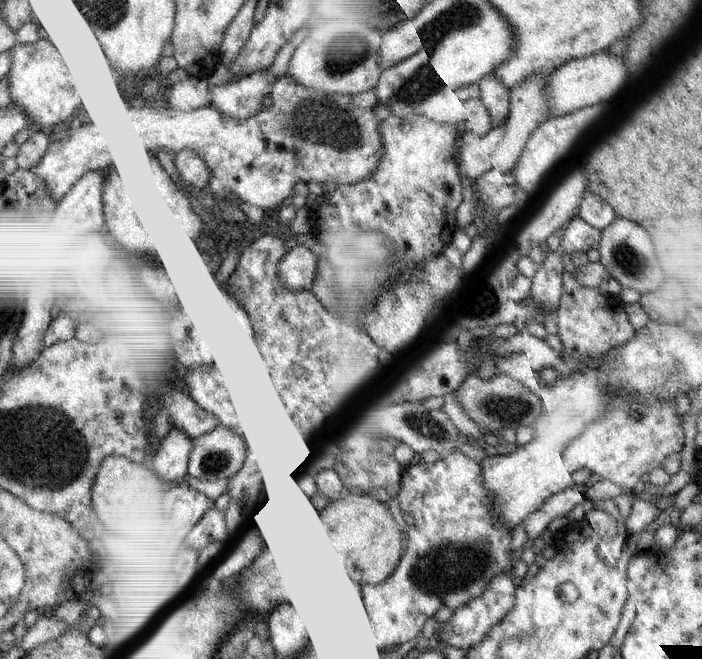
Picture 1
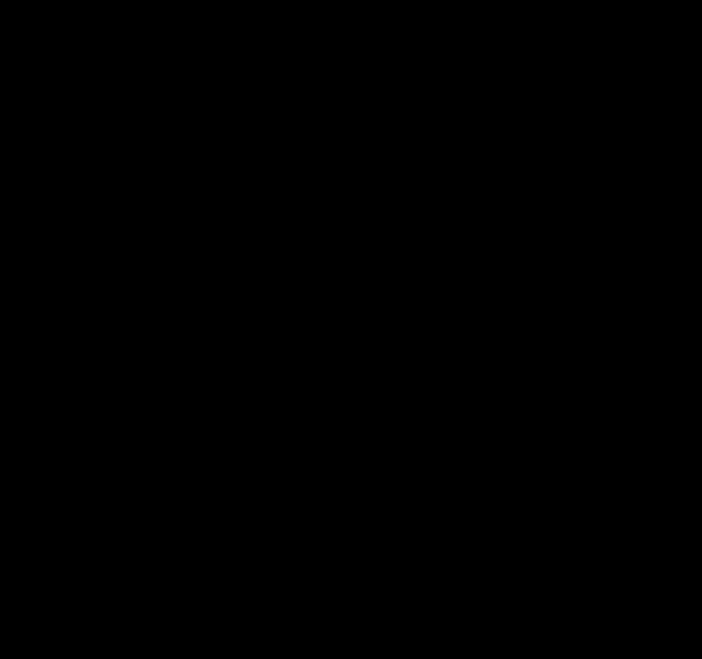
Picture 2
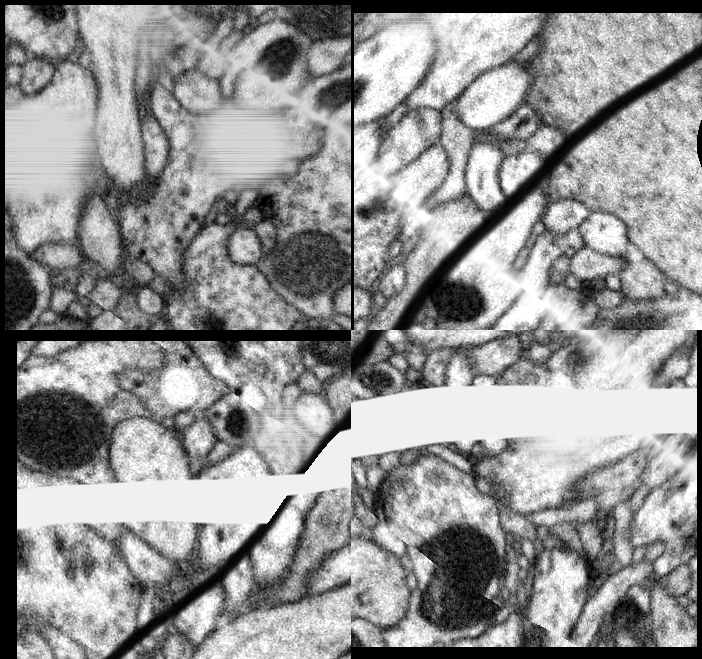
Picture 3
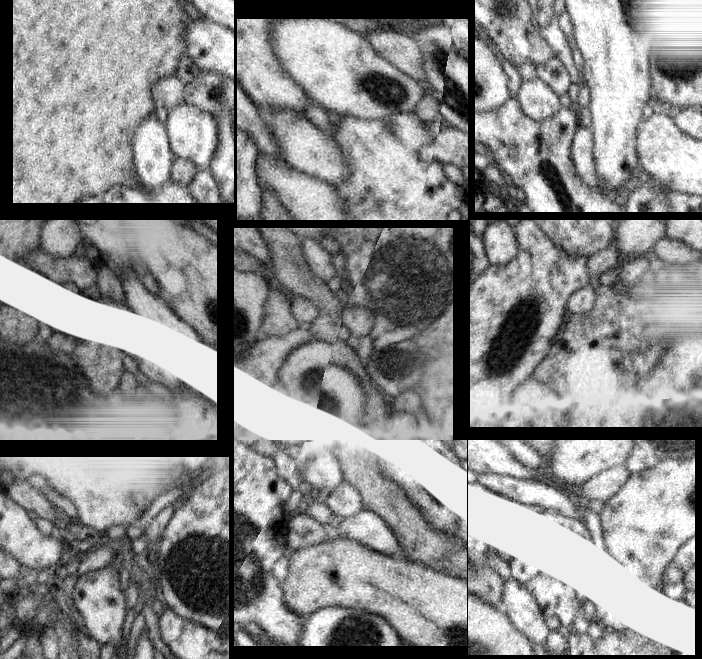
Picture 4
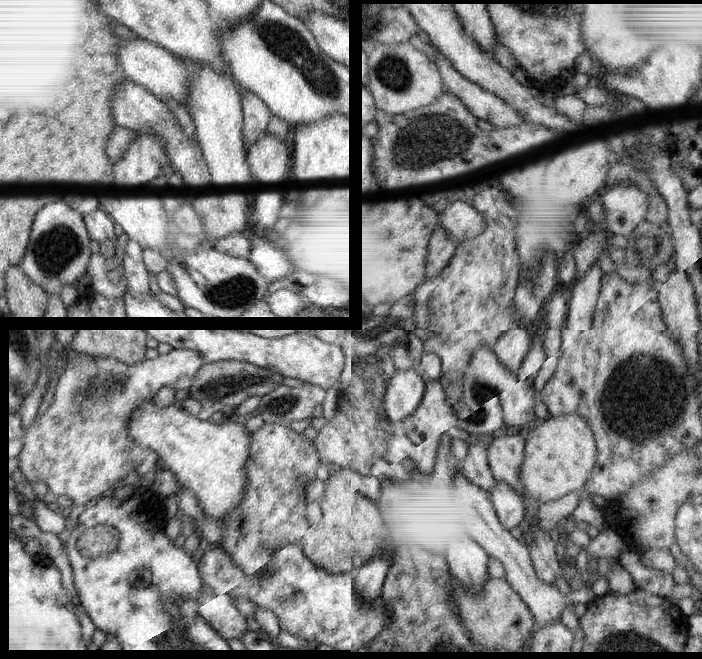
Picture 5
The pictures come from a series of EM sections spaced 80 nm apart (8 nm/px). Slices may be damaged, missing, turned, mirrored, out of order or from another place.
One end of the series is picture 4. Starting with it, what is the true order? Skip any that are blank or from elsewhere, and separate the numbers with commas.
4, 3, 1, 5

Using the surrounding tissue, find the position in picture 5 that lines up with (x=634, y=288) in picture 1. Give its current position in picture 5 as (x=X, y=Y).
(x=55, y=276)

